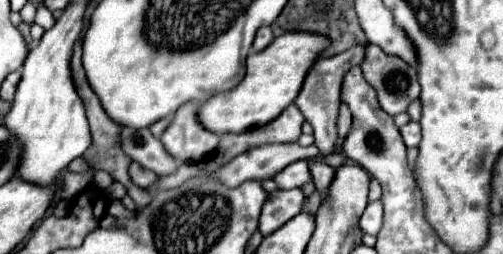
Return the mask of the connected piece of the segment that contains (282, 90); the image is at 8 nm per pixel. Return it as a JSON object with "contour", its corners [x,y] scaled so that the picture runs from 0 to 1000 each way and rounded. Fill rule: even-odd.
{"contour":[[[563,130],[551,154],[543,154],[523,201],[495,209],[491,287],[483,319],[467,350],[431,366],[416,398],[408,398],[392,437],[396,484],[431,531],[487,524],[495,508],[531,492],[575,406],[586,398],[614,264],[650,185],[650,169],[654,161],[646,161],[646,146],[622,130]]]}

